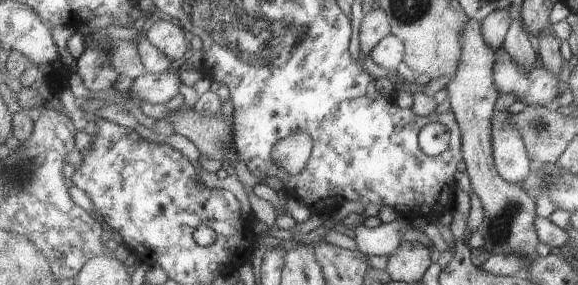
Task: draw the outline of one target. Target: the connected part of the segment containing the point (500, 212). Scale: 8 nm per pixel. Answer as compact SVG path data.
M468 19L466 29L462 29L462 59L456 77L446 85L449 93L450 105L456 115L460 129L463 131L463 157L465 162L465 179L470 183L484 209L483 222L477 231L483 238L483 248L492 255L520 255L528 259L528 269L539 257L538 243L540 238L536 233L536 203L534 197L520 184L506 181L496 169L492 143L492 119L494 119L494 105L502 95L494 83L495 51L484 43L480 20Z

